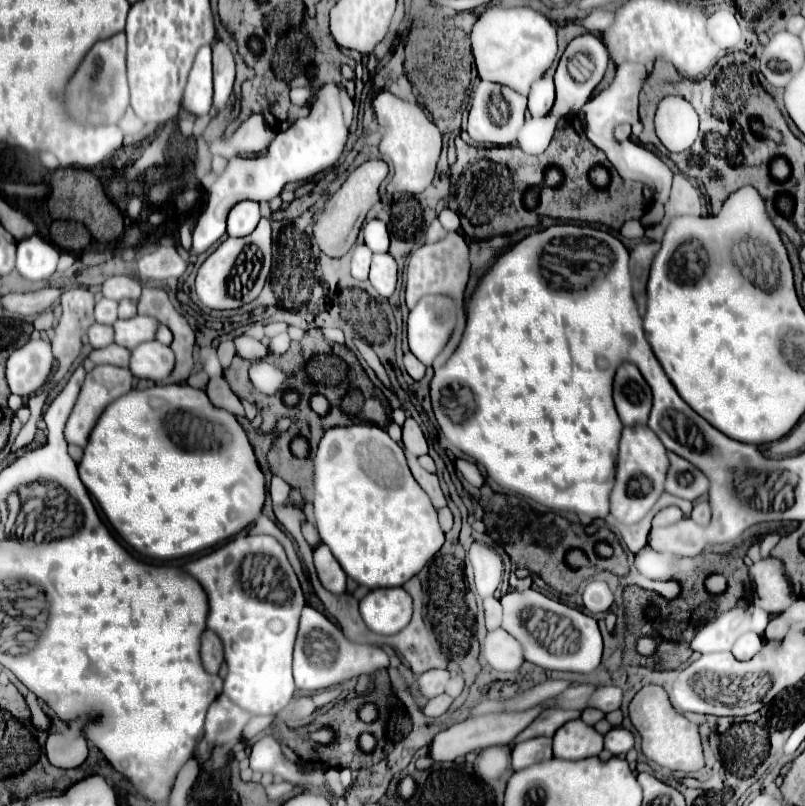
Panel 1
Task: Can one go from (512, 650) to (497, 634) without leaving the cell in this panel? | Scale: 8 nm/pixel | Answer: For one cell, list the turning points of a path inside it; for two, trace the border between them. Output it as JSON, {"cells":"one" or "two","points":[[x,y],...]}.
{"cells":"one","points":[[504,643]]}

